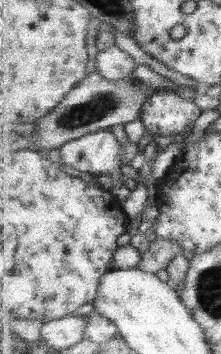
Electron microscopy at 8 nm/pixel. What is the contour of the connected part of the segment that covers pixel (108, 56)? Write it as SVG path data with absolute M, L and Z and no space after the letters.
M115 45L102 51L95 50L98 53L96 55L96 64L99 74L110 80L134 78L134 70L136 70L137 65L128 52L120 50Z

